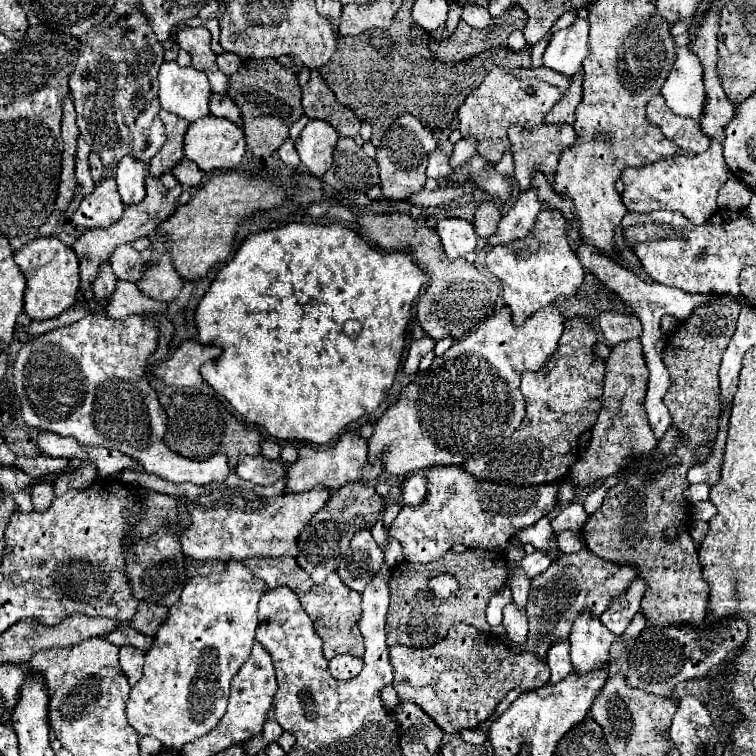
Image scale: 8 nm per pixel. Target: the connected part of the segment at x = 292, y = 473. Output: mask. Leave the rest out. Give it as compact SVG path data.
M346 432L342 434L336 442L332 442L328 448L300 448L298 450L298 460L288 466L288 482L286 490L288 492L306 492L316 484L324 484L328 490L338 490L346 482L360 482L362 478L378 478L384 472L382 460L376 460L374 464L368 460L368 440L364 440L356 432Z

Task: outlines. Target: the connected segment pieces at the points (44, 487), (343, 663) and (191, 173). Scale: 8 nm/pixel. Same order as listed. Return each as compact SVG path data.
M50 482L36 484L36 486L32 488L32 506L34 506L34 512L44 512L44 510L48 510L52 498L54 498L54 492L52 492L52 484L50 484Z
M340 654L336 658L330 660L330 672L334 678L338 680L350 680L354 676L360 674L364 666L364 660L358 656L348 656L348 654Z
M186 158L172 168L172 174L184 186L200 186L204 180L204 172L192 160L186 160Z

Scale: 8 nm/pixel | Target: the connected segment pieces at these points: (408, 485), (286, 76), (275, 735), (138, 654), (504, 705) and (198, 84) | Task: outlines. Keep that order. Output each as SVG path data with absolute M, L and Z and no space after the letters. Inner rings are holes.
M414 472L408 476L408 480L402 484L402 500L406 506L416 506L424 502L424 496L428 496L426 492L426 476L424 472Z
M244 60L236 74L230 76L228 96L240 106L244 120L246 144L256 156L270 156L288 140L290 126L304 114L300 102L298 76L278 60Z
M266 720L264 730L262 730L262 736L264 736L266 744L272 744L272 742L276 742L276 740L280 738L282 732L284 732L284 730L280 728L280 724L278 724L276 720Z
M122 646L120 648L120 666L128 676L130 686L136 686L136 682L142 676L142 664L144 664L144 652L134 646Z
M517 687L517 689L513 689L511 690L507 696L504 698L504 700L502 702L500 702L500 704L497 706L496 710L495 710L495 715L496 716L500 716L502 715L508 708L509 706L512 704L512 702L514 702L514 700L516 700L516 698L518 698L518 696L523 692L523 689Z
M164 62L158 70L160 104L166 112L176 114L190 124L210 116L210 84L204 72L188 66L182 68L176 62Z

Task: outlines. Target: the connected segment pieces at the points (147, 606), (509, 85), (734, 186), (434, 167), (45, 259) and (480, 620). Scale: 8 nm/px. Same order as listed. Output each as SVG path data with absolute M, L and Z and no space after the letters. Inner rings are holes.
M142 600L138 604L136 616L132 618L132 624L126 624L126 626L132 626L132 628L140 630L146 636L154 636L158 632L160 624L164 624L166 618L168 618L168 606Z
M494 68L488 72L484 82L474 88L458 110L462 136L472 136L478 142L478 152L488 162L496 164L508 148L508 128L520 126L532 130L544 122L544 116L570 88L572 78L560 74L546 74L546 68Z
M730 176L720 192L718 192L718 208L728 208L728 210L744 210L748 208L752 198L750 188L736 176Z
M442 142L436 152L432 152L432 156L428 156L428 168L426 168L426 190L436 190L442 188L440 178L446 178L446 186L454 186L454 182L450 180L452 176L452 166L450 166L450 156L452 156L452 144L450 142Z
M34 238L26 246L14 252L14 262L26 276L26 292L24 292L24 312L32 320L48 320L64 310L68 310L76 302L78 286L80 286L80 270L76 252L60 242L58 238Z
M466 550L464 554L446 554L438 562L430 562L430 564L412 564L412 562L396 564L392 568L392 578L390 578L390 608L388 608L388 618L386 618L388 646L392 646L392 644L402 644L402 646L410 646L410 648L434 646L446 636L448 628L454 622L464 622L464 624L478 628L480 632L488 632L490 626L486 622L484 610L486 610L490 596L496 592L496 588L500 588L504 584L504 578L506 578L506 556L500 550ZM440 572L446 572L446 574L452 574L454 578L458 578L460 590L458 590L456 598L438 600L428 590L428 580Z

